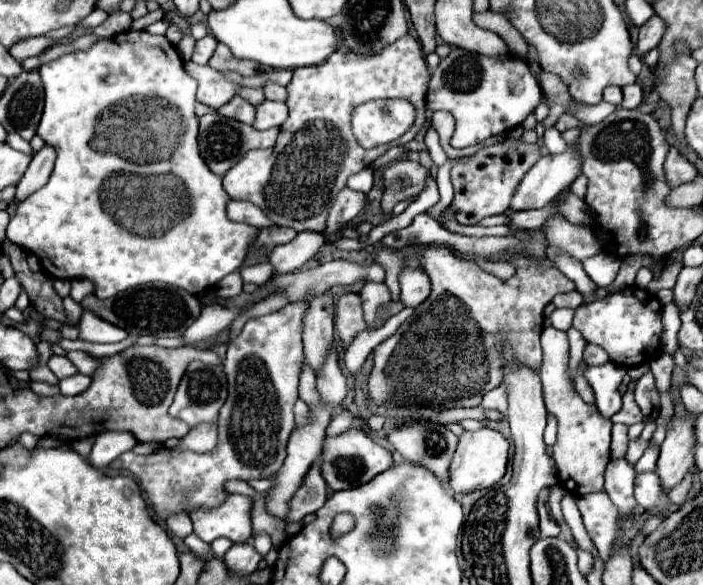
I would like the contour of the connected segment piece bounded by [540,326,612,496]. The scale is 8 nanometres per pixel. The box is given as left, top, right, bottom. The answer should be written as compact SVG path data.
M552 326L542 330L544 362L540 370L544 404L550 414L558 418L558 438L554 444L554 462L560 484L572 494L588 494L604 488L604 470L610 462L610 428L612 422L602 418L598 410L586 404L568 380L568 338L566 332Z

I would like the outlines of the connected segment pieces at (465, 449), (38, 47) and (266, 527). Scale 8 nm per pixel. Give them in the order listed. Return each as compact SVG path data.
M492 428L464 432L458 440L458 448L450 464L448 488L452 492L462 492L462 494L468 494L480 488L490 488L506 474L506 464L508 464L508 440L500 432Z
M38 36L38 38L28 38L28 40L22 40L18 44L14 44L8 52L16 58L16 60L26 60L30 56L40 56L46 48L58 44L60 40L58 38L46 38L46 36Z
M264 494L260 498L254 500L254 508L252 508L252 528L254 532L266 532L272 538L274 546L280 546L286 538L284 538L284 524L270 516L264 508Z

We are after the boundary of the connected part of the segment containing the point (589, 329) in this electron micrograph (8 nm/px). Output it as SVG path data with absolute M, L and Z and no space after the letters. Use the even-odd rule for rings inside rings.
M634 286L634 292L616 292L606 296L604 300L592 302L590 306L576 308L572 326L592 344L604 348L612 362L620 366L638 366L642 364L646 350L652 348L652 354L660 348L660 334L662 334L662 304L656 296L650 300L650 292Z

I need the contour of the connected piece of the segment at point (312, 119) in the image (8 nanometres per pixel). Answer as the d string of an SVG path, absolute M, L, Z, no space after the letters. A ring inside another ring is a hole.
M408 34L398 38L394 44L384 48L380 54L358 56L354 52L334 52L324 64L296 68L290 84L286 86L286 90L288 90L286 106L290 108L290 114L288 114L288 120L280 126L276 144L268 150L248 152L236 166L232 166L224 176L224 190L228 192L228 196L232 200L248 200L248 202L256 204L276 226L290 226L296 232L300 232L300 230L322 232L326 226L328 212L334 204L334 198L346 186L348 176L368 168L390 146L400 146L400 144L410 142L422 130L422 126L428 122L428 112L424 106L428 80L430 80L430 76L428 76L428 68L424 62L420 42ZM372 98L406 98L406 100L410 100L416 106L416 122L402 138L398 138L390 144L384 144L384 146L364 150L356 142L356 138L350 130L350 114L358 104L368 102Z

